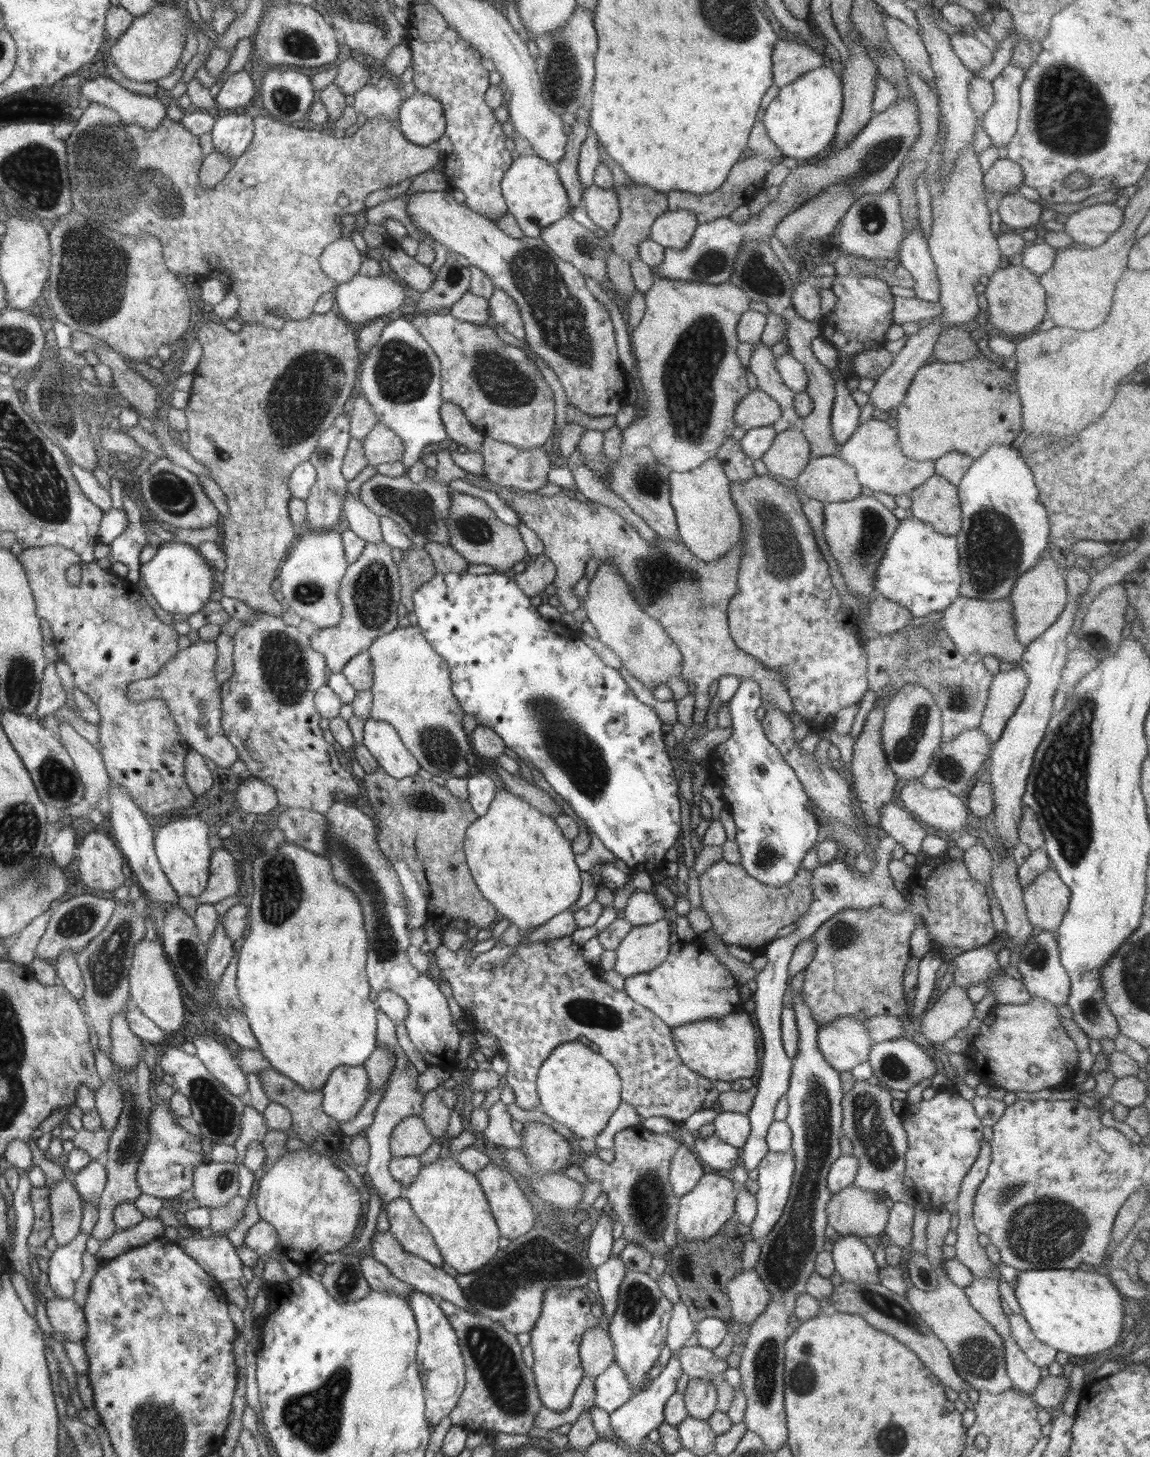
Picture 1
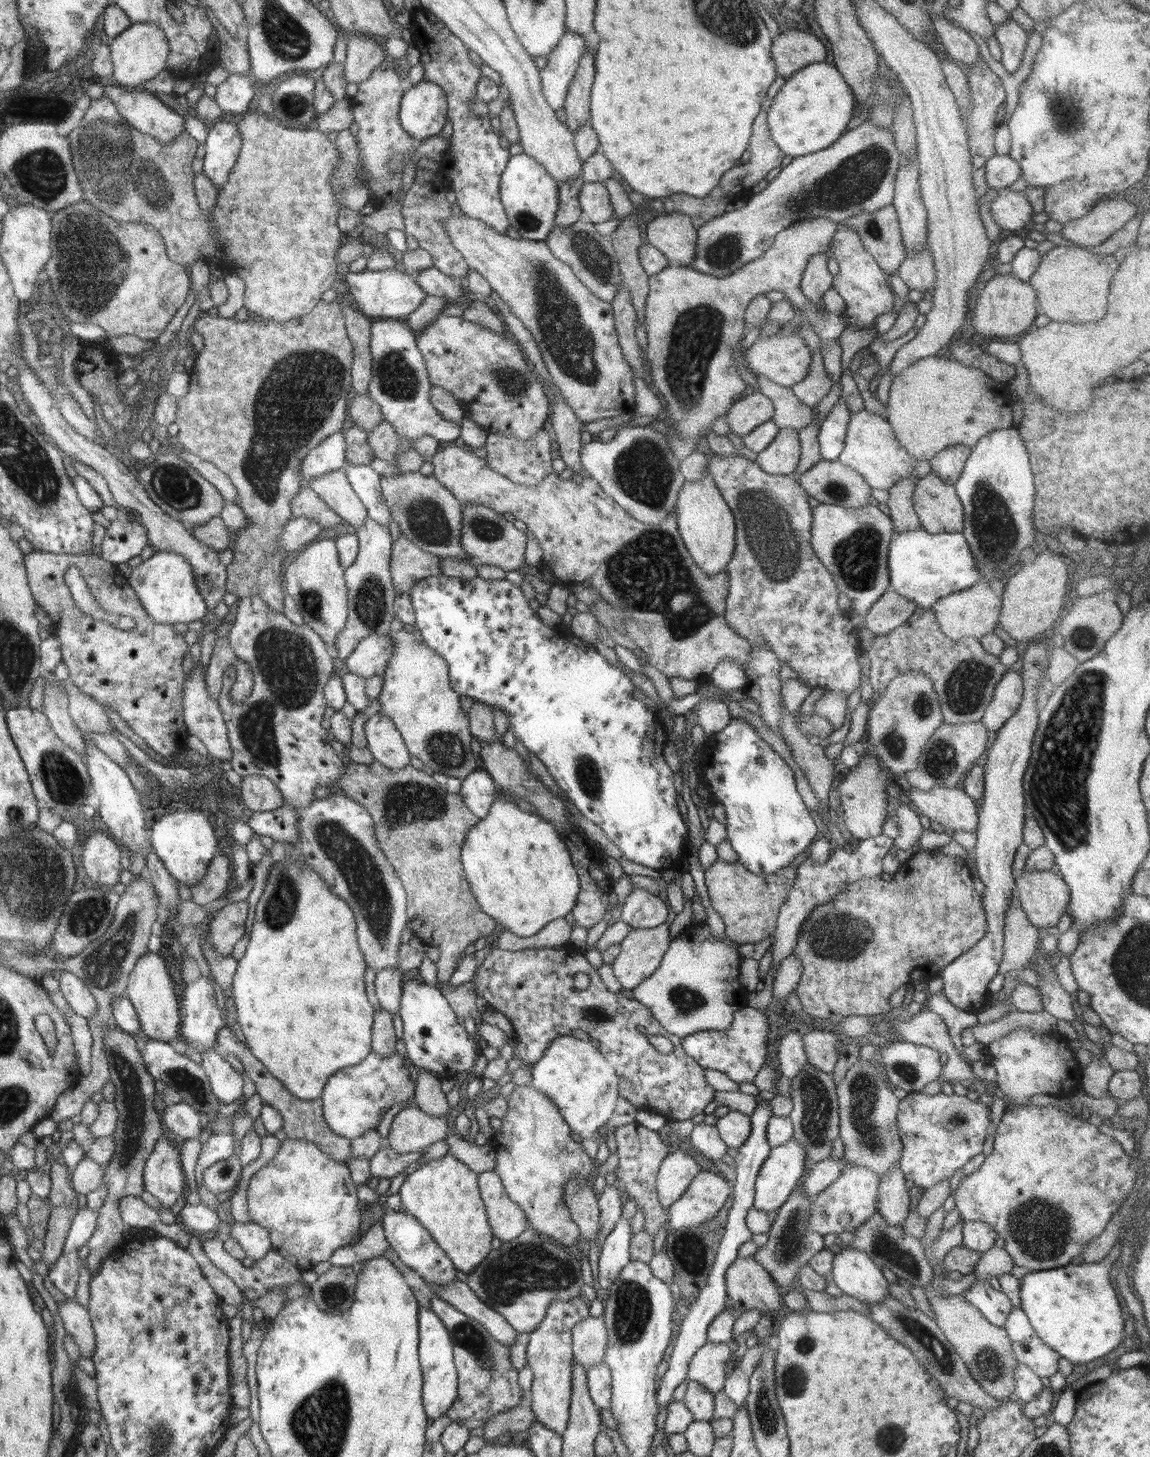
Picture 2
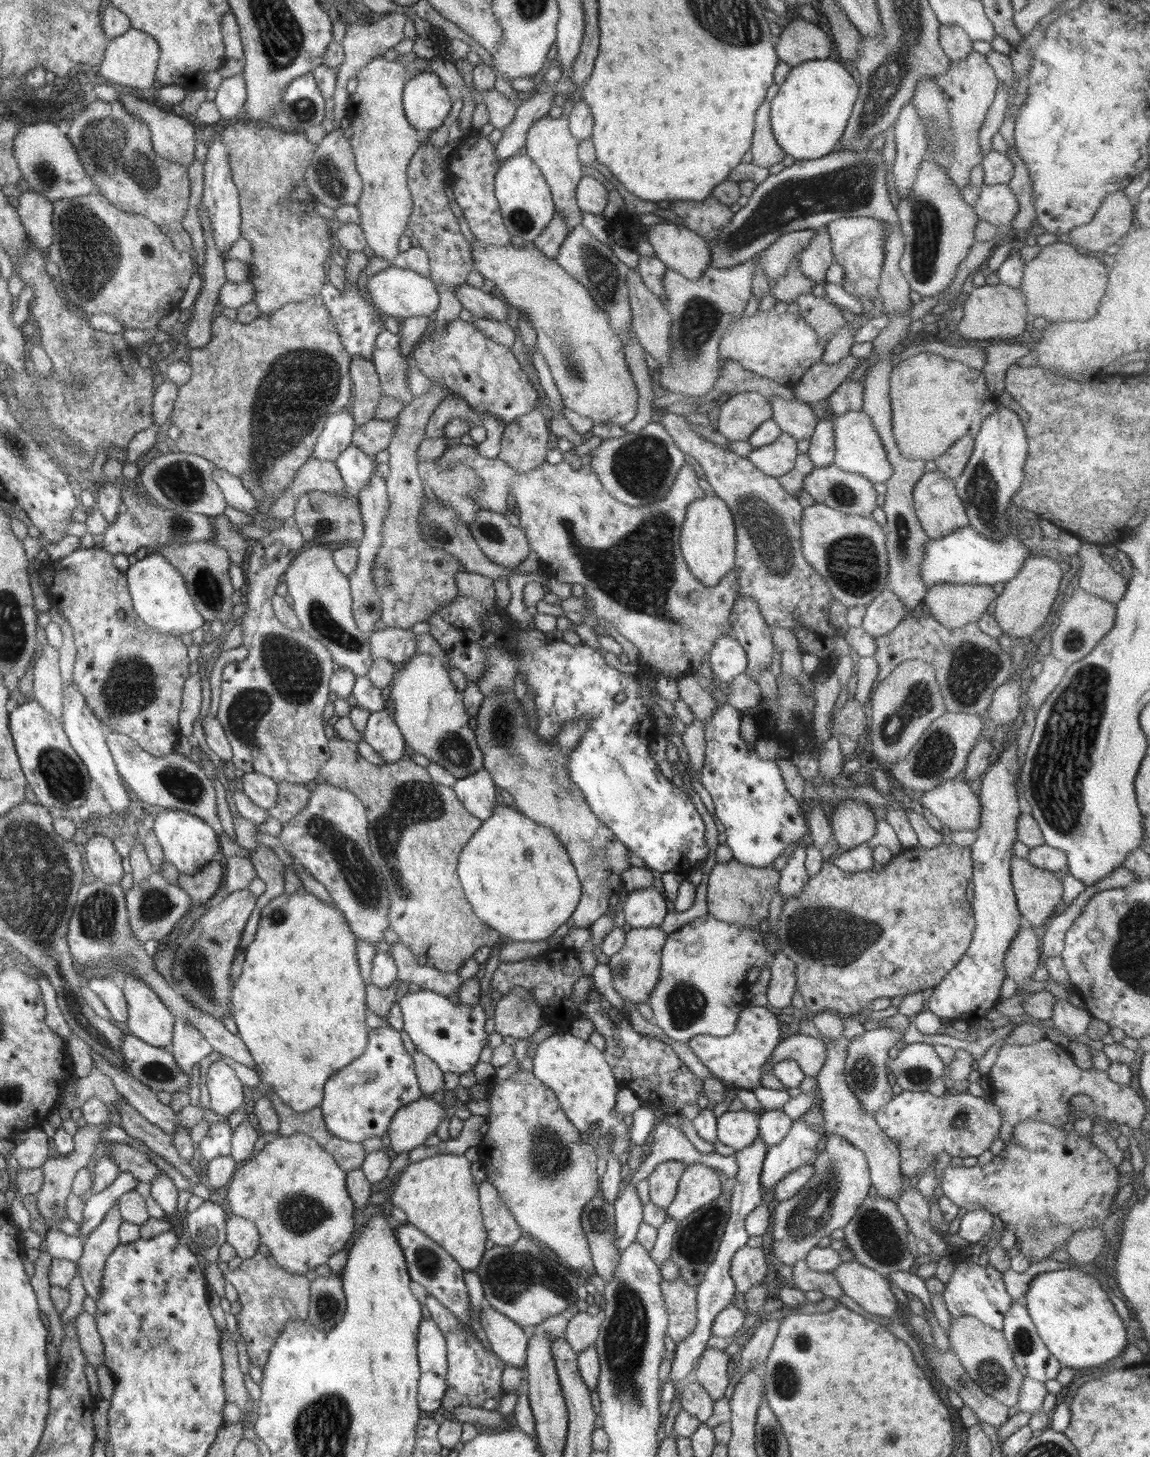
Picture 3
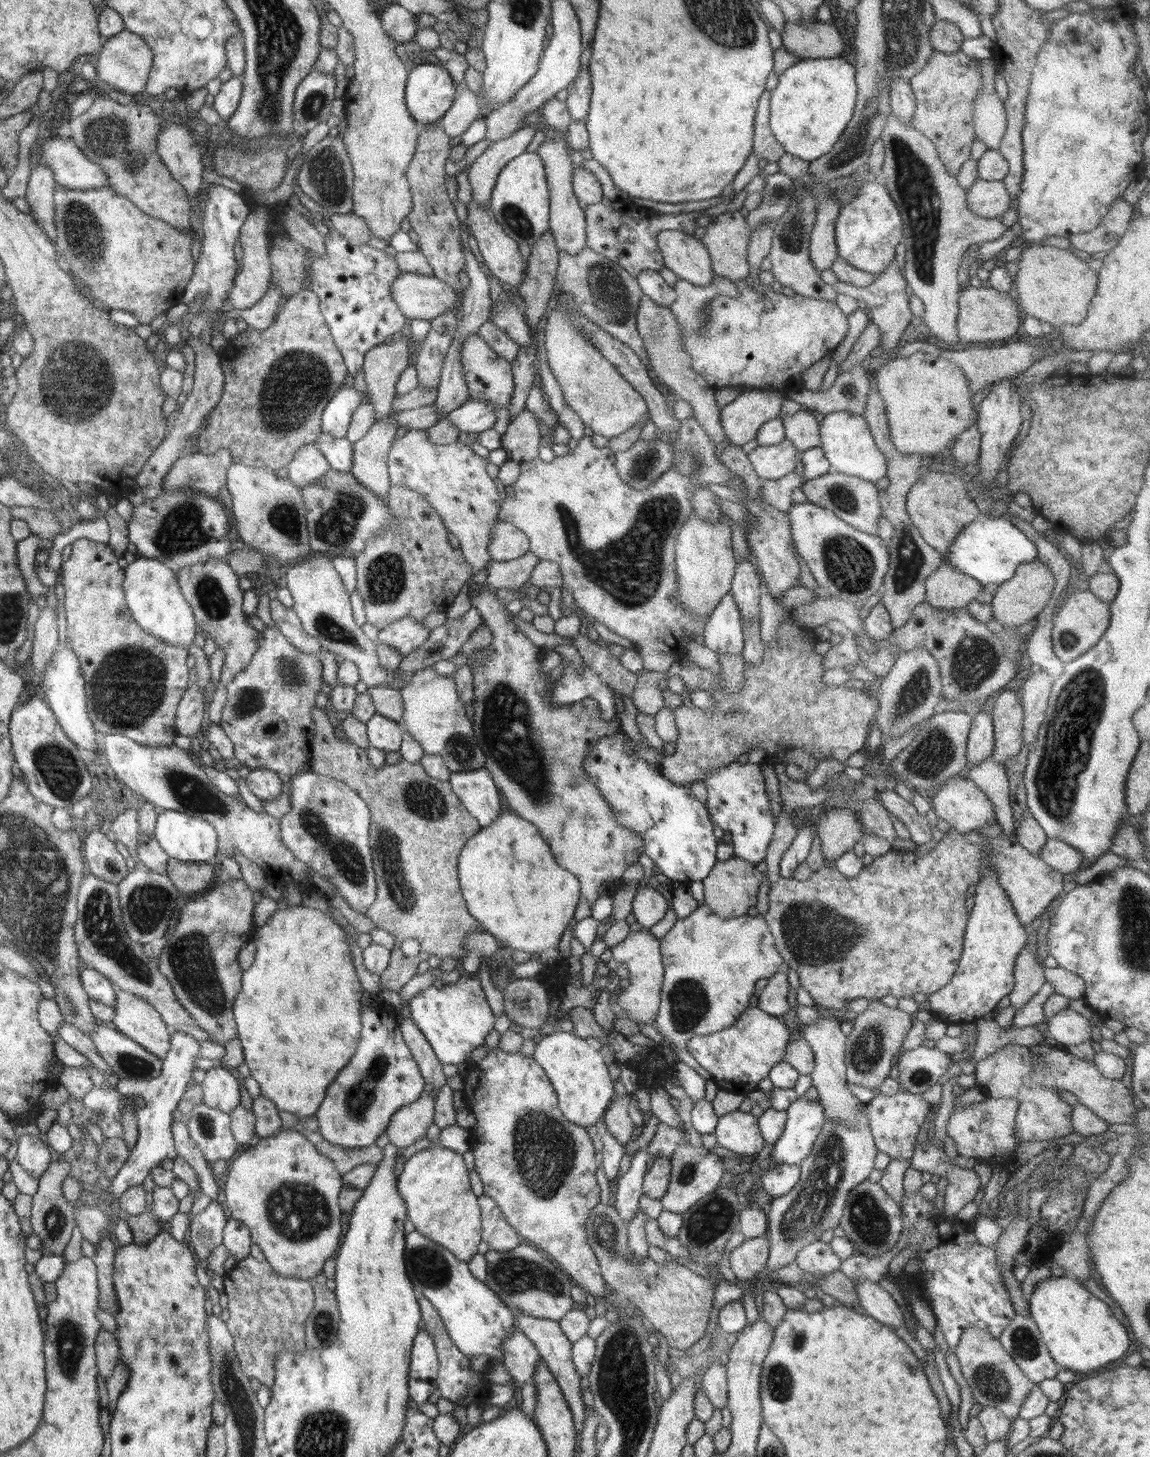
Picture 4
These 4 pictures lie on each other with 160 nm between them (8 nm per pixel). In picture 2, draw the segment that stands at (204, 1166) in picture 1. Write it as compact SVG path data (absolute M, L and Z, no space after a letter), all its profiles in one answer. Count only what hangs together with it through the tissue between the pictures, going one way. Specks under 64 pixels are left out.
M235 1154L224 1160L216 1161L212 1166L204 1169L203 1185L215 1195L230 1191L237 1186L242 1168L239 1157Z

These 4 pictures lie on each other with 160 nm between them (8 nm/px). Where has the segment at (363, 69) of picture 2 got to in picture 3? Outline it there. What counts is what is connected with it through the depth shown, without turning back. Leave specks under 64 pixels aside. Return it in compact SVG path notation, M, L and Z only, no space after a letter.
M388 13L384 18L380 18L377 22L369 23L367 26L362 24L348 24L344 38L342 38L341 46L344 51L344 60L340 65L338 79L335 86L333 97L333 118L340 120L348 114L348 106L351 100L346 90L346 84L351 78L358 76L358 73L370 62L375 56L383 56L390 48L396 48L402 40L405 40L404 24L406 24L406 16L402 13Z

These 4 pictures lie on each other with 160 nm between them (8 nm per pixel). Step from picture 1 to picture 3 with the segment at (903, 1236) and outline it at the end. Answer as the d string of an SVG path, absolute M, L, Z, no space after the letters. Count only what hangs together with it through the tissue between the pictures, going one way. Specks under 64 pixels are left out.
M844 1036L829 1038L831 1041L820 1040L825 1044L827 1059L820 1072L814 1076L821 1094L826 1135L839 1135L858 1150L863 1150L870 1171L871 1184L877 1188L878 1197L897 1201L905 1184L905 1177L900 1170L900 1153L894 1142L888 1139L878 1126L874 1115L869 1114L852 1092L845 1081L845 1058L851 1039Z

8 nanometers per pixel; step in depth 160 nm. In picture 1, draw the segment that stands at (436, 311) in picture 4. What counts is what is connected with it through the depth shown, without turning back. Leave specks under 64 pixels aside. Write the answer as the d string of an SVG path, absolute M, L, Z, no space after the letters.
M356 274L348 282L343 282L335 288L335 301L338 306L338 314L348 323L362 326L366 325L372 318L395 312L398 314L406 311L403 309L404 298L406 298L406 286L404 283L394 281L383 274L370 278Z

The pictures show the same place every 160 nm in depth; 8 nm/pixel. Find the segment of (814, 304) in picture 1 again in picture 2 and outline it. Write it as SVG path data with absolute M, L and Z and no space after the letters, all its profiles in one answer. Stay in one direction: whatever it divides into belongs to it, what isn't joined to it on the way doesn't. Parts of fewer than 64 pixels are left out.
M824 252L812 255L801 278L802 294L813 304L818 304L823 294L832 287L833 276L828 271L827 260Z

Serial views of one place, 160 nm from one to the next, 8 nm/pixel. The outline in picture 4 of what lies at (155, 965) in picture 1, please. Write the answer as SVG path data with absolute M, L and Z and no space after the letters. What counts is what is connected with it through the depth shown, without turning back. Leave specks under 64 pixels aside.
M113 987L116 996L113 1022L116 1029L162 1061L171 1047L168 1025L146 1000Z

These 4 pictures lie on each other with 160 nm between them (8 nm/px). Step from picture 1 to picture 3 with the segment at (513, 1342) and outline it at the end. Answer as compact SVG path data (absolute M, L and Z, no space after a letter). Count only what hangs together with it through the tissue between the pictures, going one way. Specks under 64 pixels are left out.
M432 1295L426 1297L426 1308L430 1311L431 1319L442 1331L446 1339L446 1358L448 1373L446 1373L446 1390L442 1399L441 1410L452 1413L458 1406L484 1408L496 1410L503 1398L502 1372L505 1364L493 1351L484 1348L482 1342L475 1336L470 1327L461 1325L461 1322Z

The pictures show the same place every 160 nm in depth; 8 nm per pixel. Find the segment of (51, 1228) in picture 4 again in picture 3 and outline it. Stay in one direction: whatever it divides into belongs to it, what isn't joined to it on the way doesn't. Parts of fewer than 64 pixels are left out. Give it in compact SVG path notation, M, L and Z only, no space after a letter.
M111 1122L102 1123L101 1125L87 1124L80 1127L78 1132L74 1134L73 1141L75 1142L74 1150L65 1157L48 1157L46 1162L41 1166L40 1171L43 1172L44 1182L42 1188L36 1194L38 1210L50 1228L60 1230L61 1220L67 1219L66 1207L67 1196L71 1193L74 1177L81 1168L87 1166L92 1154L96 1153L96 1144L104 1141L100 1137L100 1133L105 1131Z

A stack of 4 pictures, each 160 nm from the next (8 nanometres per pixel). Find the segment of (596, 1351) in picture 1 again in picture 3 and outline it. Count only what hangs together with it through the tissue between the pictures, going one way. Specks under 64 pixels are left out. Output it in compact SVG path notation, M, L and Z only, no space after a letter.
M582 1311L570 1319L564 1338L576 1353L583 1352L586 1348L595 1345L603 1319L603 1317Z

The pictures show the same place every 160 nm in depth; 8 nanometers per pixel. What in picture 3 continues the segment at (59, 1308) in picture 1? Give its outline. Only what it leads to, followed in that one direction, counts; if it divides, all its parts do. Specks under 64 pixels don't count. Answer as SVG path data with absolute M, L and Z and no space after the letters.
M82 1311L73 1324L78 1333L78 1343L80 1343L88 1364L94 1368L102 1366L105 1360L104 1345L102 1345L102 1337L97 1331L95 1317L89 1312Z

